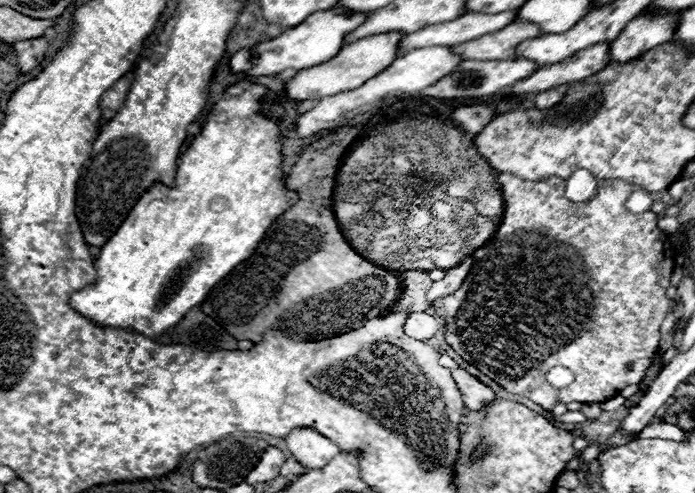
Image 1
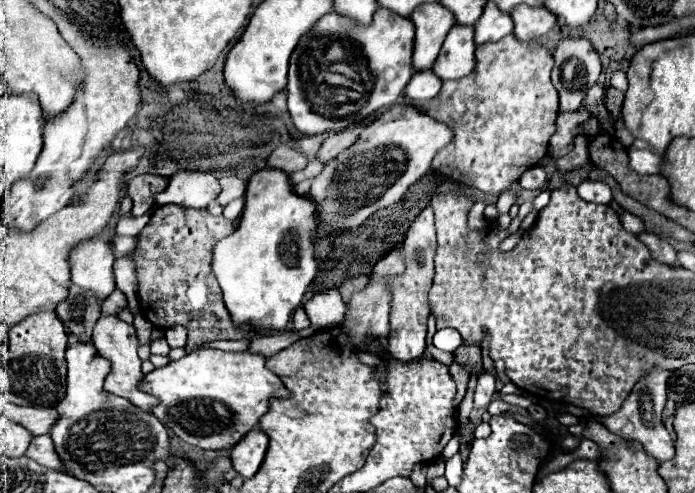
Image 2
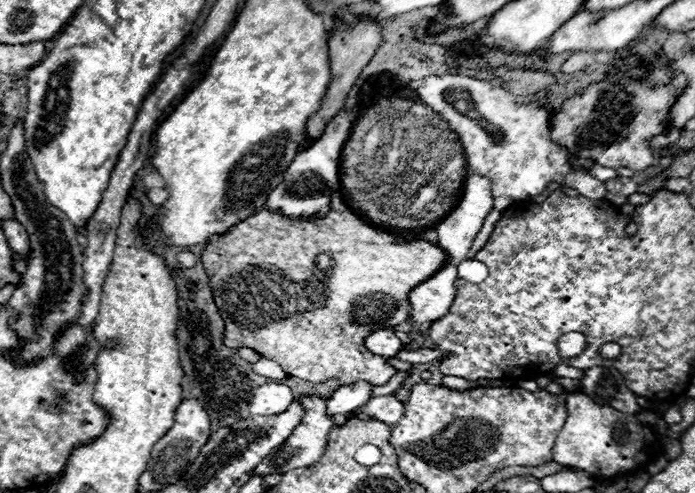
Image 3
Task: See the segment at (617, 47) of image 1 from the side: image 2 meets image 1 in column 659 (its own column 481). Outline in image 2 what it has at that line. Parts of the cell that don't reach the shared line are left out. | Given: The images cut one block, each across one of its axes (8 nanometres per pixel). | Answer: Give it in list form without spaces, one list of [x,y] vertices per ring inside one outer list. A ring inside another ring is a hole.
[[[488,2],[484,6],[484,12],[480,20],[474,24],[474,42],[486,44],[486,42],[498,42],[500,38],[512,34],[512,18],[510,14],[500,14],[496,10],[496,4]]]

